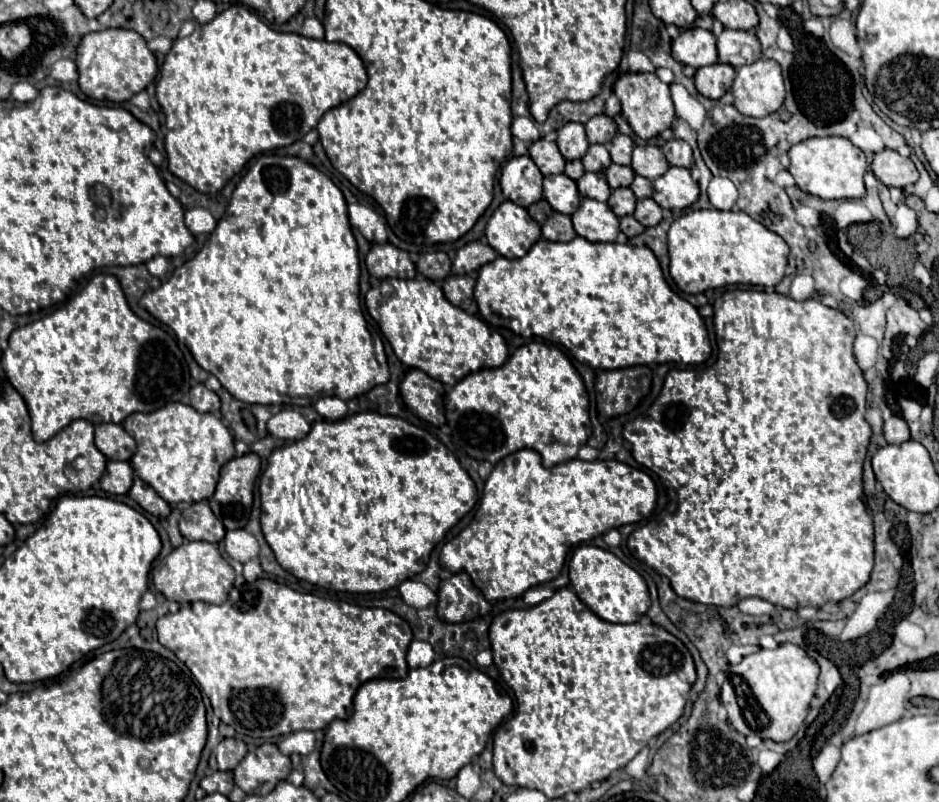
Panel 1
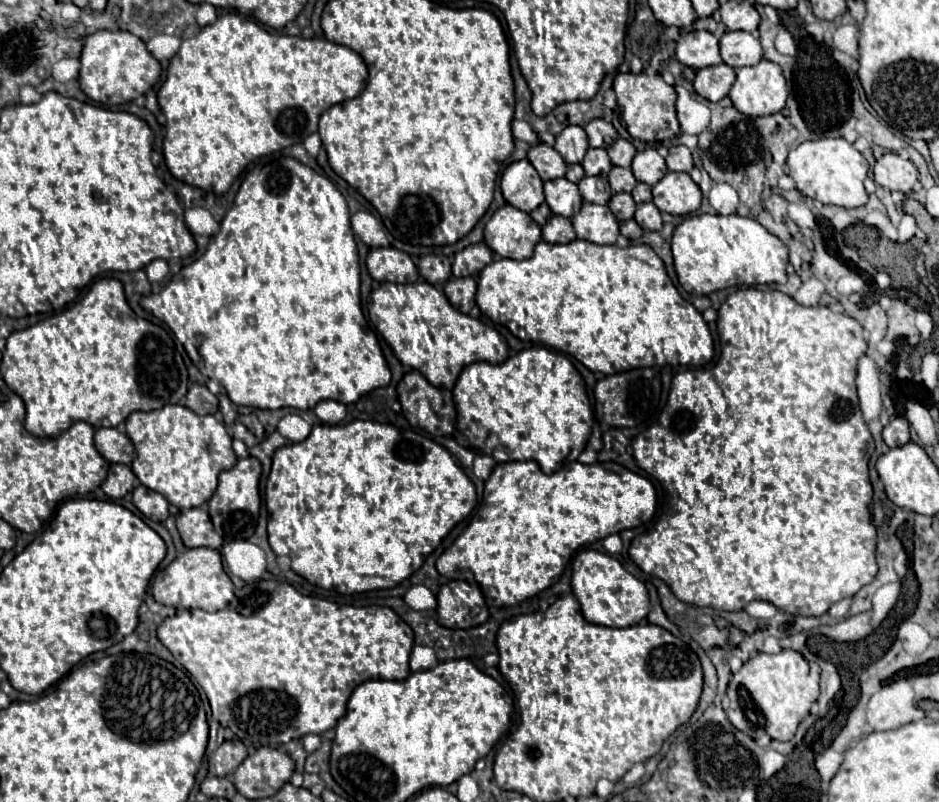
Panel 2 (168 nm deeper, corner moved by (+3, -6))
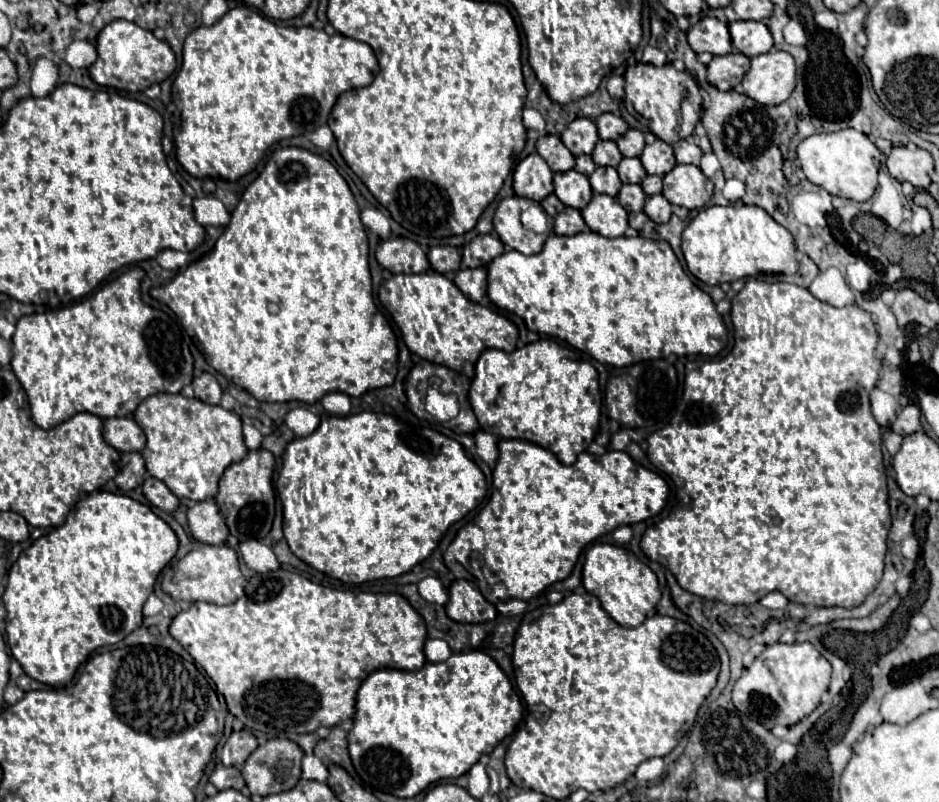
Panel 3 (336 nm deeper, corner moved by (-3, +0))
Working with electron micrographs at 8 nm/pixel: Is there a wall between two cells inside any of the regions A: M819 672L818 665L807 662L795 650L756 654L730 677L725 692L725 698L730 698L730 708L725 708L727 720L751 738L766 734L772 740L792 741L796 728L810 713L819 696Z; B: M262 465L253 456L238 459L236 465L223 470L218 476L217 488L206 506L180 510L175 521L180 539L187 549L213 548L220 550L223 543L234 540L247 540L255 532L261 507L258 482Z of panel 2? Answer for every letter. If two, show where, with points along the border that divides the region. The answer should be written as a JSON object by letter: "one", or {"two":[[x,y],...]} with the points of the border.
{"A":"one","B":{"two":[[206,506],[205,508],[213,528],[221,535],[224,541]]}}

